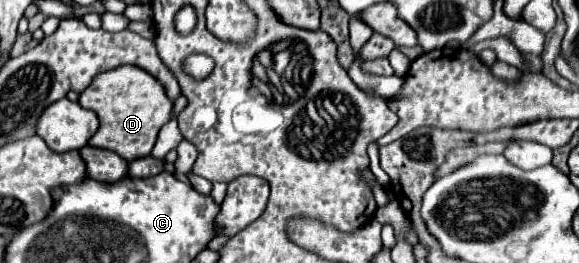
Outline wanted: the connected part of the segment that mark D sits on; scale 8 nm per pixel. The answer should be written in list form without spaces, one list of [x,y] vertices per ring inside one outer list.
[[[129,65],[97,75],[97,79],[93,79],[93,83],[79,95],[79,105],[95,111],[101,123],[89,145],[115,151],[127,161],[151,155],[159,129],[173,113],[173,101],[167,97],[165,87],[153,75],[147,75],[145,69]]]

